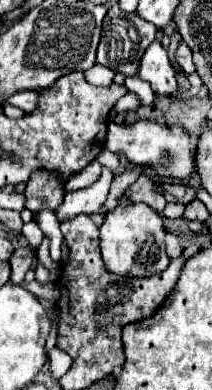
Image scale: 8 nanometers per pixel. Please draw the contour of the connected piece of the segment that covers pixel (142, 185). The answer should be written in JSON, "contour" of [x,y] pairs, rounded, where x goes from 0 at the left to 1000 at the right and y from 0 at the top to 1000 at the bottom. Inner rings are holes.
{"contour":[[[665,449],[608,485],[599,485],[599,510],[618,521],[684,521],[703,526],[712,536],[741,536],[741,541],[769,541],[769,531],[788,526],[778,521],[778,505],[759,495],[731,495],[731,469],[712,464],[712,454],[684,454]]]}

